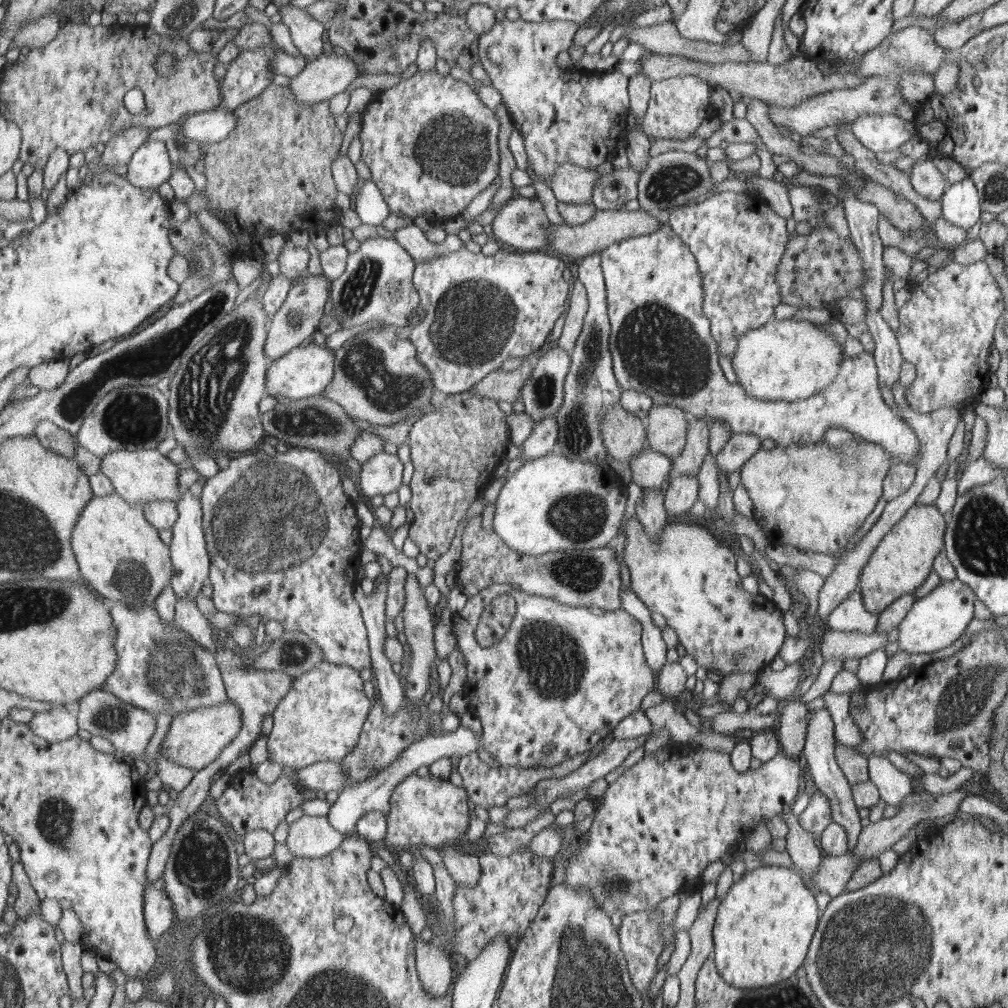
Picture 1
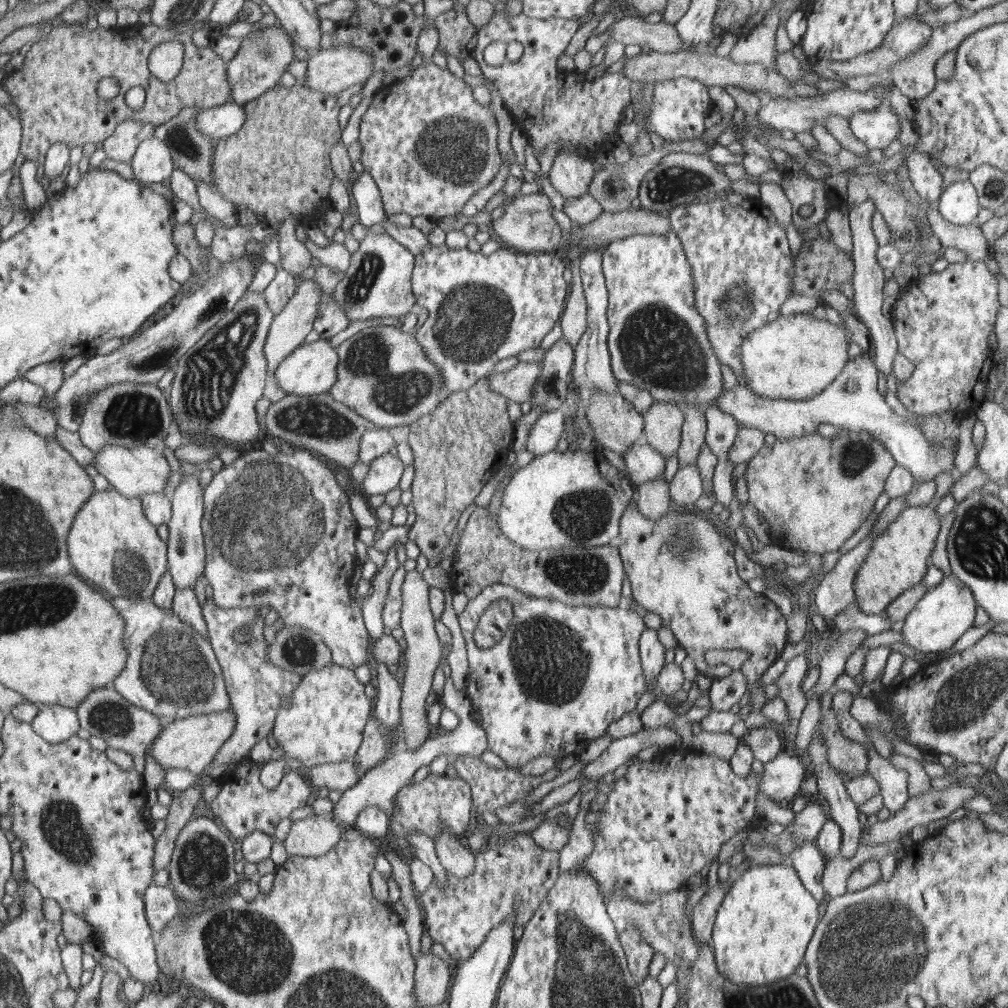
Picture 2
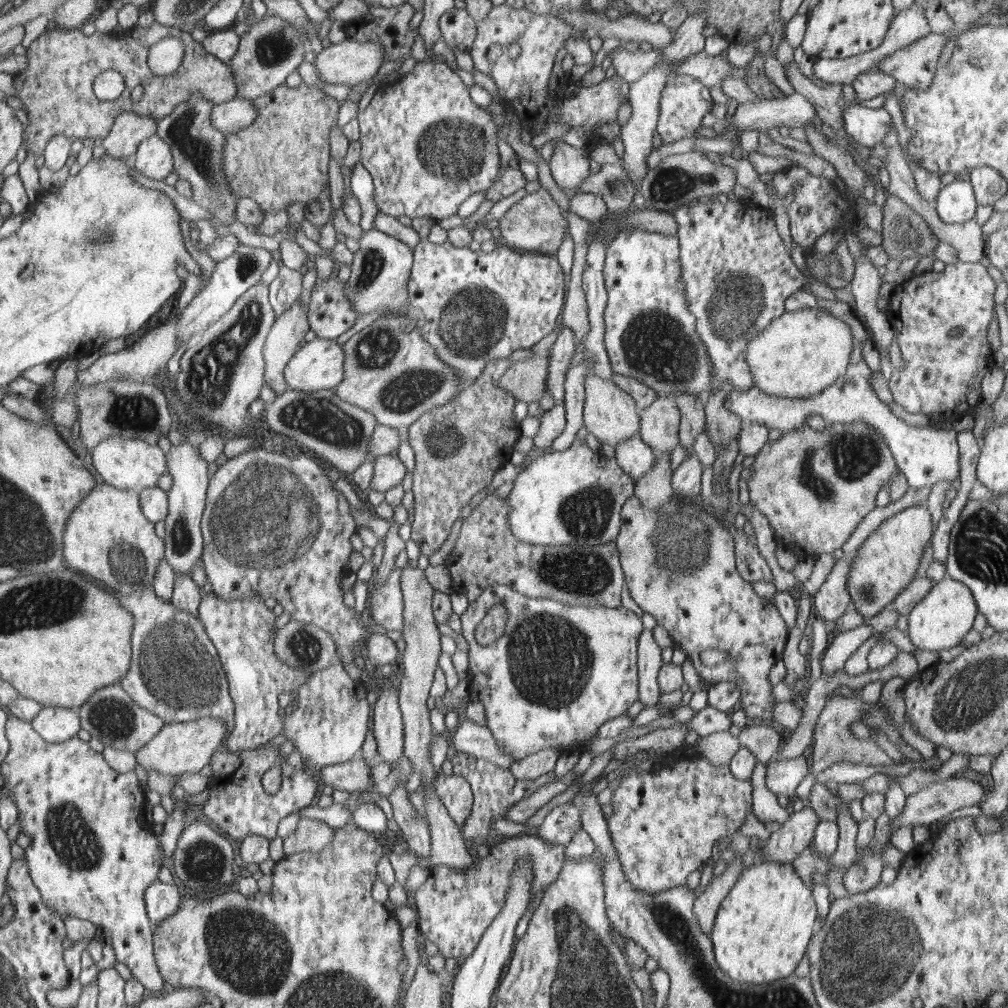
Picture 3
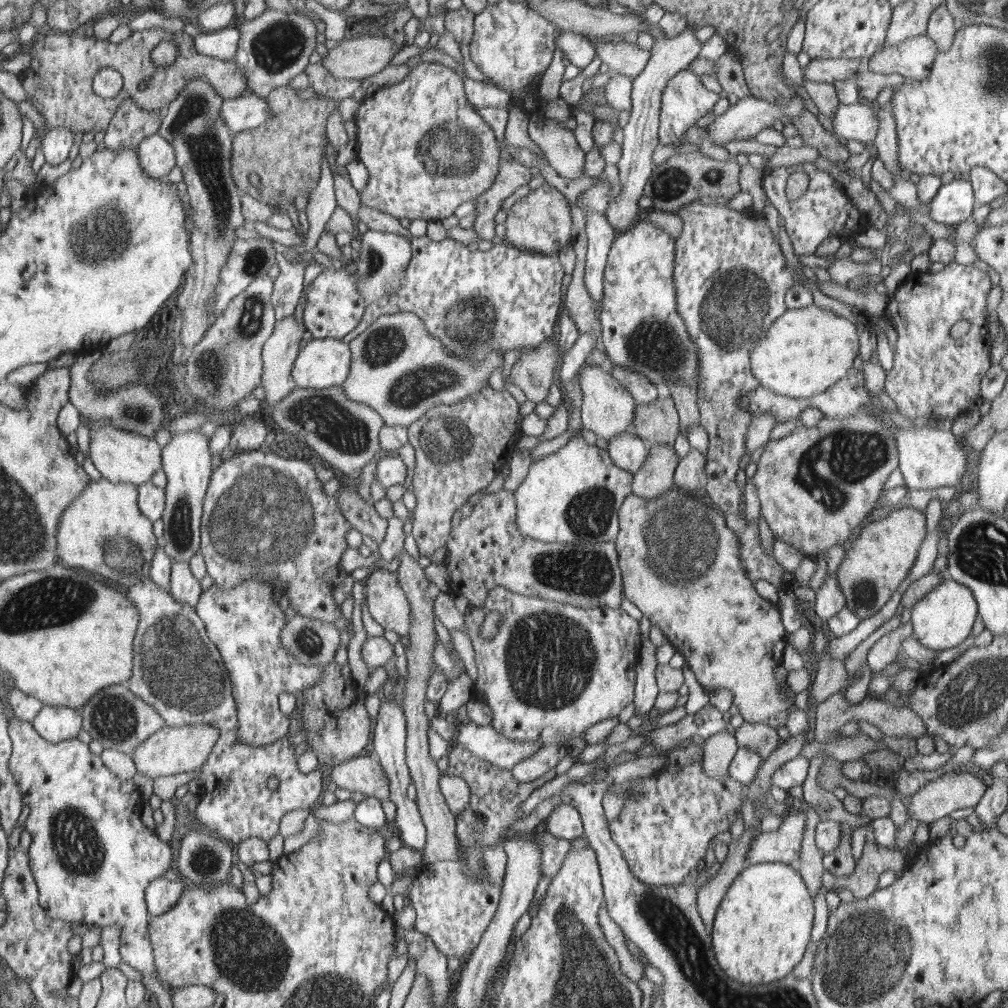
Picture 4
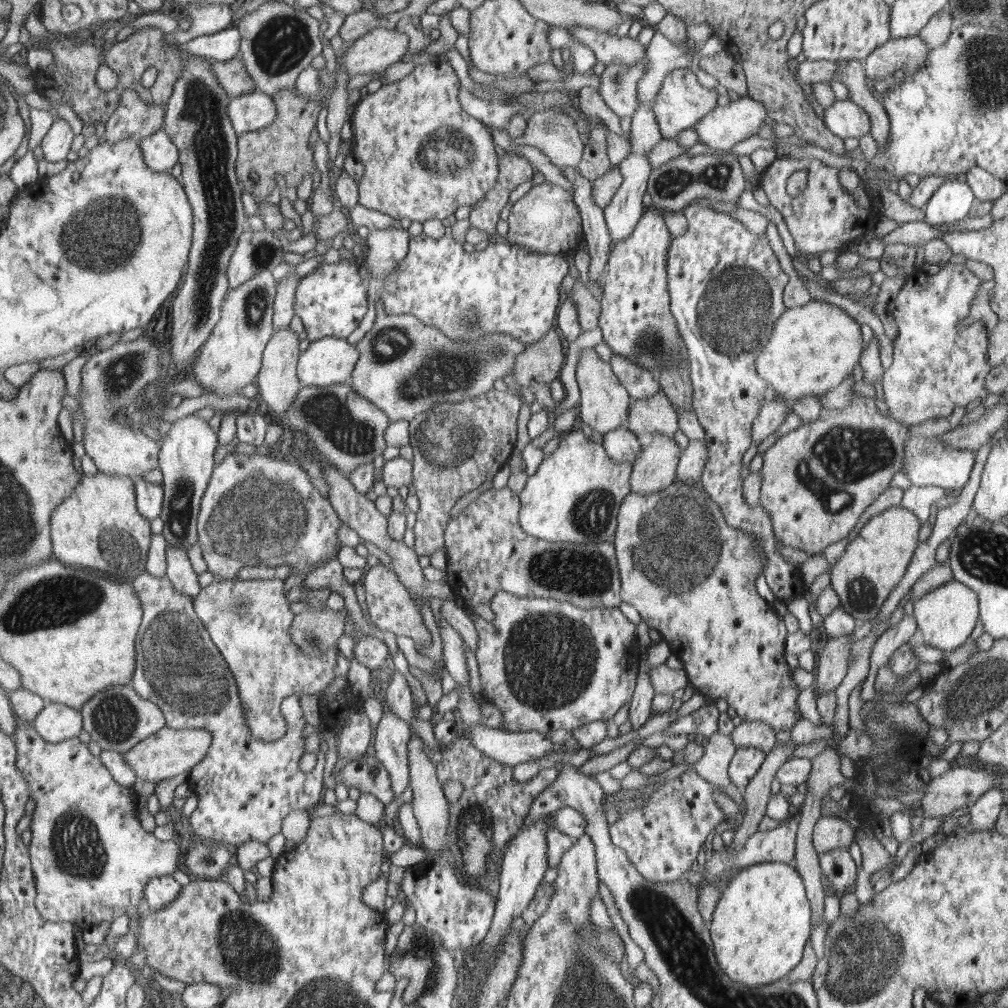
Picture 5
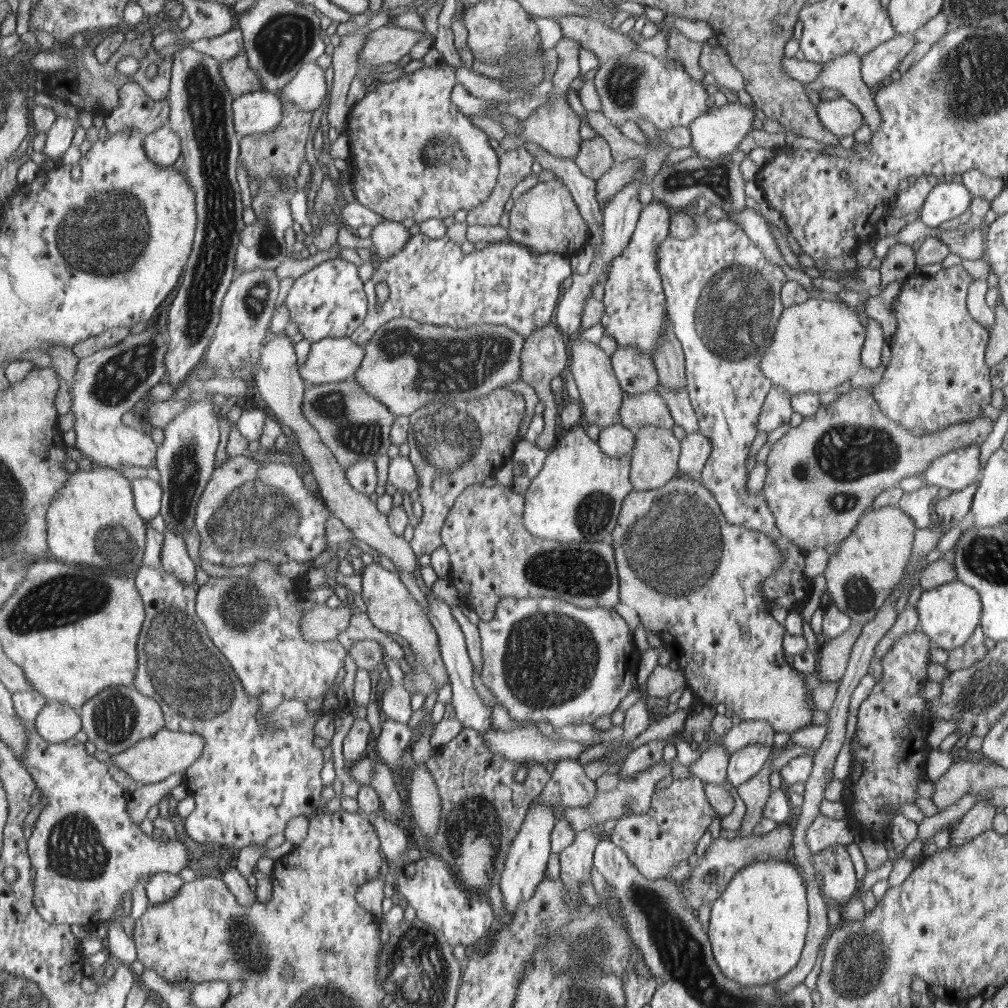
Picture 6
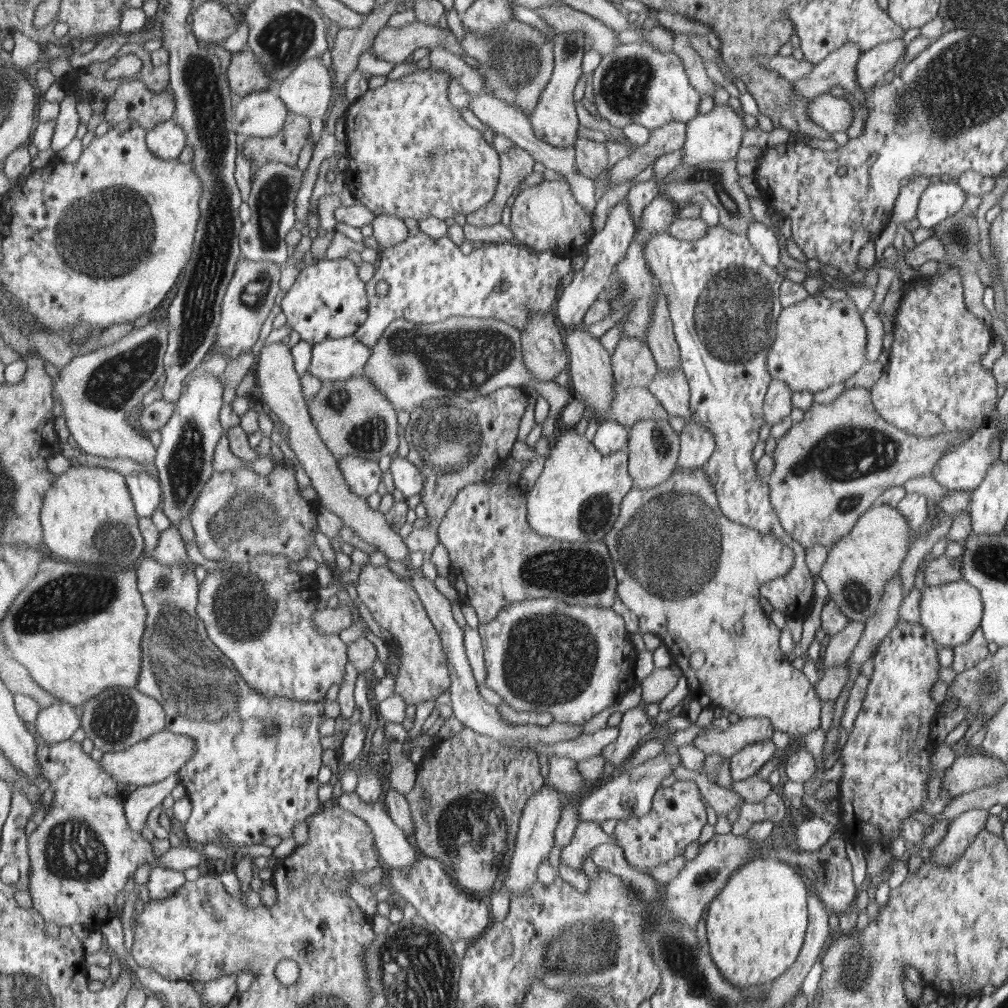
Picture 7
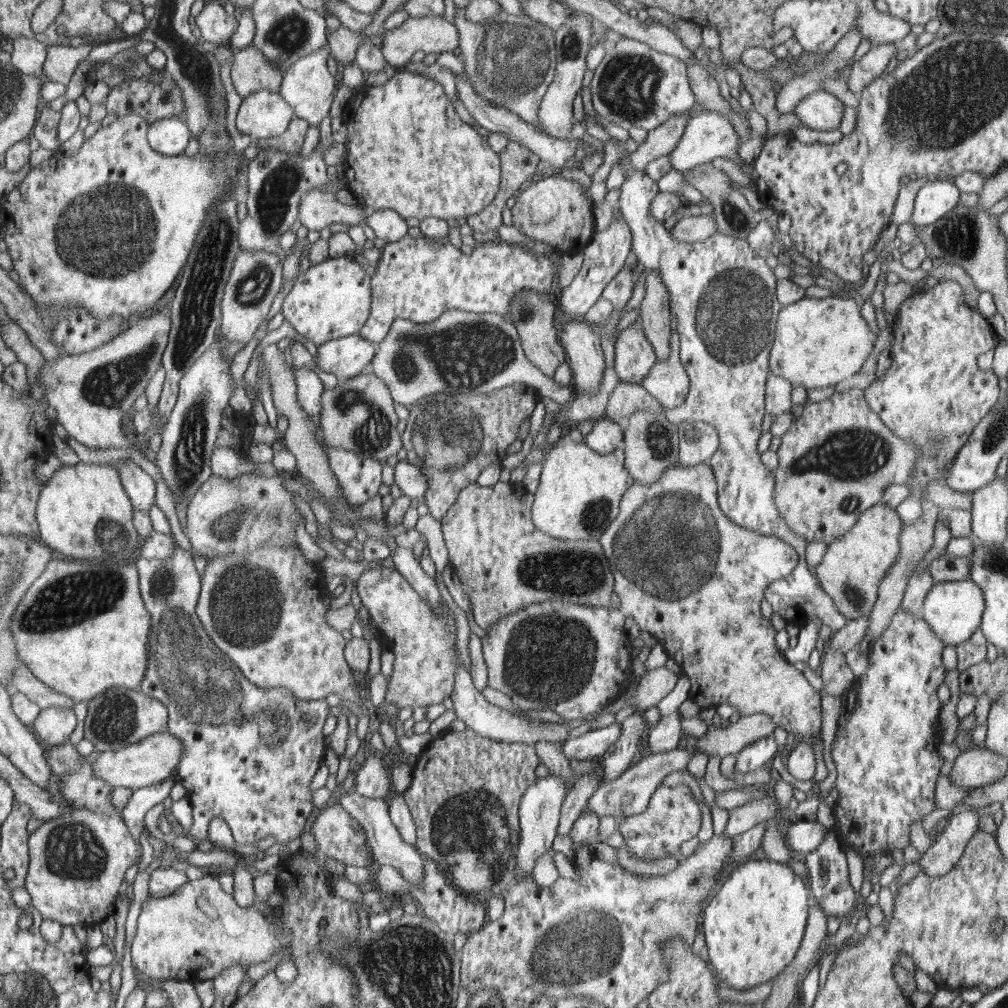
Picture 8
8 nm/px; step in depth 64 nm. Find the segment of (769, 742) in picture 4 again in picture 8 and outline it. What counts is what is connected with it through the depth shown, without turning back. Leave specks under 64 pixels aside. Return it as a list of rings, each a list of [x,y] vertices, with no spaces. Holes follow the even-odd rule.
[[[702,707],[700,720],[706,722],[708,732],[702,738],[693,738],[691,741],[709,758],[738,755],[746,746],[773,735],[777,727],[770,715],[754,714],[742,715],[736,724],[721,728],[716,721],[715,707]]]

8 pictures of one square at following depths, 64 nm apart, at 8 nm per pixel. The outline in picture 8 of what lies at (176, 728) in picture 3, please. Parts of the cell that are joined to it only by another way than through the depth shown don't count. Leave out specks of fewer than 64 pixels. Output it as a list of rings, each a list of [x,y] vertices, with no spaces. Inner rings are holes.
[[[162,732],[120,751],[100,752],[92,767],[95,770],[95,776],[107,781],[112,788],[126,787],[134,792],[140,788],[163,783],[166,777],[170,777],[175,768],[179,767],[182,757],[183,742],[176,740],[175,736],[169,732]]]

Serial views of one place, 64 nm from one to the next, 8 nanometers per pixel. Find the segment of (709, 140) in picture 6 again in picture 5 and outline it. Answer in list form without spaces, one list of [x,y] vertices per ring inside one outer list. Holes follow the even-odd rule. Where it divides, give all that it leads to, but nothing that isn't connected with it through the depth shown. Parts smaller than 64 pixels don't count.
[[[746,96],[731,101],[724,107],[716,107],[714,112],[710,112],[703,119],[700,119],[694,127],[697,130],[699,141],[702,141],[706,146],[714,150],[730,151],[734,144],[758,133],[767,116],[769,114],[761,102]]]

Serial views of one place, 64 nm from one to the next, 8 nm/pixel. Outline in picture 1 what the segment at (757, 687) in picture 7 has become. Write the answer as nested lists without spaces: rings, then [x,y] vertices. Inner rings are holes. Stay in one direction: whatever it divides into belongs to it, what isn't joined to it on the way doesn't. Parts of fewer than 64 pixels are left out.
[[[638,517],[626,521],[624,562],[631,574],[631,589],[651,612],[660,613],[667,620],[667,625],[679,633],[679,642],[687,654],[693,656],[698,667],[703,666],[708,671],[718,669],[726,675],[734,672],[760,674],[764,667],[771,664],[786,638],[782,614],[774,608],[774,604],[768,606],[764,595],[750,594],[742,588],[738,560],[728,544],[712,532],[711,526],[672,519],[668,520],[663,534],[654,537],[643,528]]]

